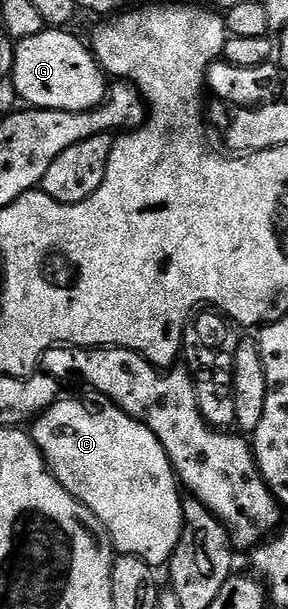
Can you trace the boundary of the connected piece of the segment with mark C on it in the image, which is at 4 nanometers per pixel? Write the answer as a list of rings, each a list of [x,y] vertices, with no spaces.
[[[60,397],[34,420],[33,426],[30,428],[29,434],[39,447],[39,452],[43,455],[44,461],[47,463],[48,469],[57,477],[57,481],[61,481],[61,485],[69,493],[73,493],[73,497],[77,497],[77,501],[81,501],[86,507],[95,514],[101,521],[101,525],[106,529],[108,537],[111,539],[111,546],[119,555],[136,555],[138,559],[144,559],[146,563],[153,568],[162,568],[161,565],[170,564],[171,554],[177,549],[179,538],[183,532],[183,500],[184,496],[179,495],[181,492],[181,484],[171,467],[171,458],[165,453],[165,449],[161,445],[161,441],[157,441],[157,437],[151,430],[141,421],[137,421],[133,417],[129,417],[123,410],[116,407],[110,401],[98,401],[99,403],[82,403],[79,399],[66,399]]]

